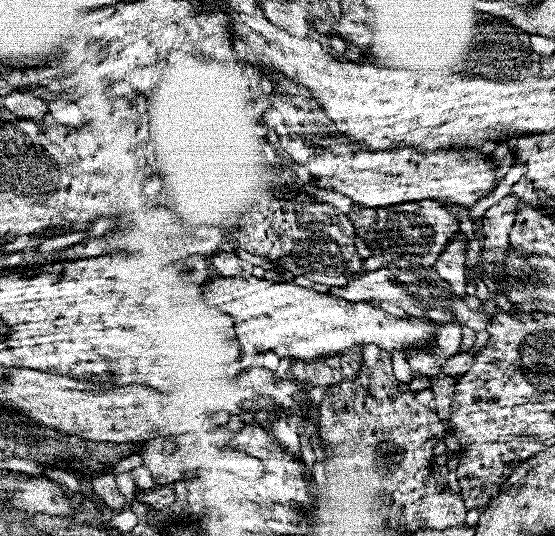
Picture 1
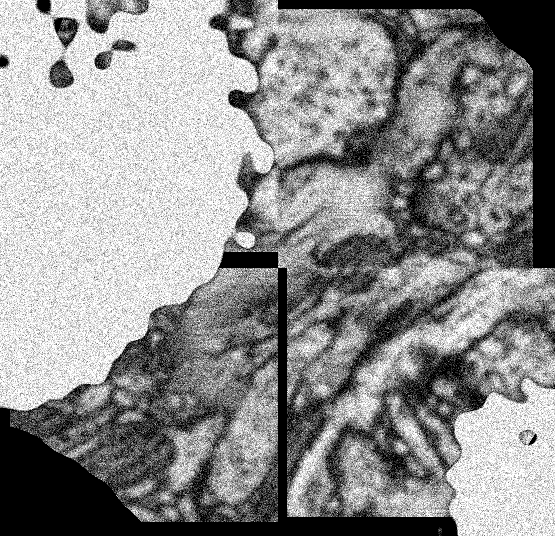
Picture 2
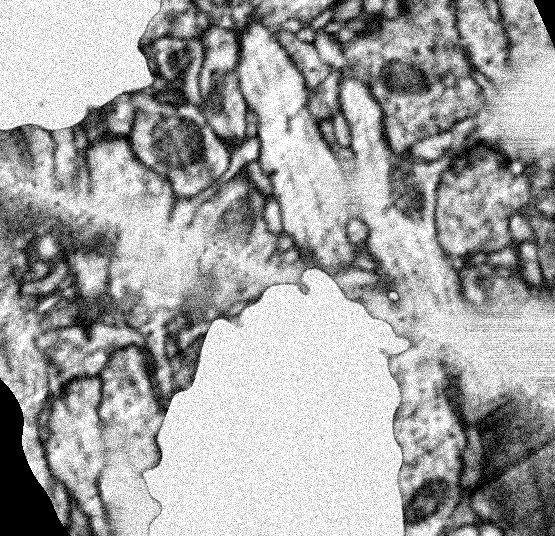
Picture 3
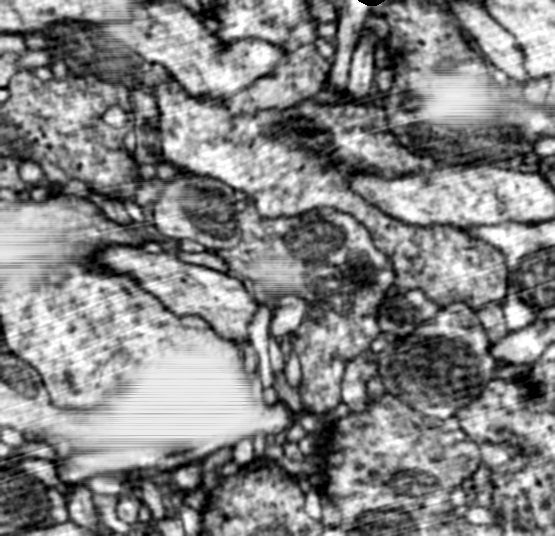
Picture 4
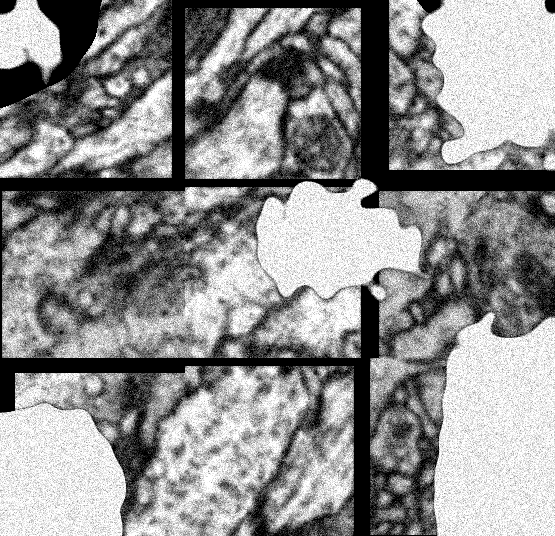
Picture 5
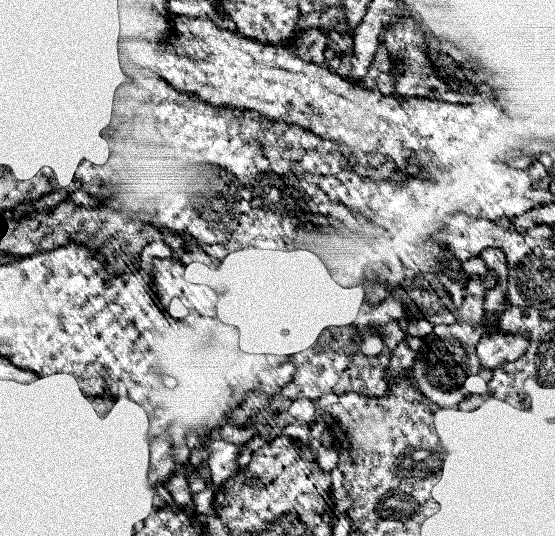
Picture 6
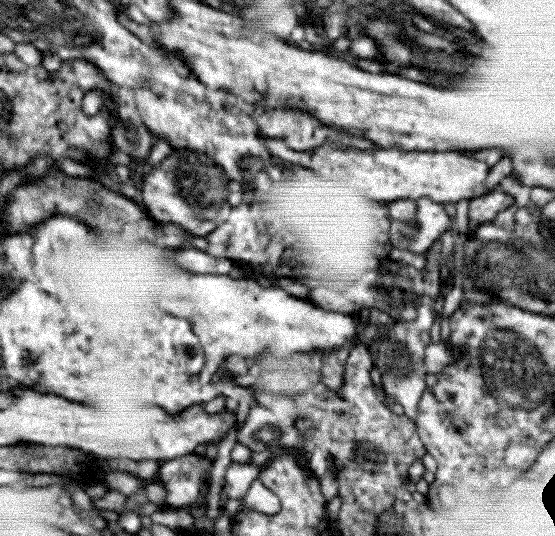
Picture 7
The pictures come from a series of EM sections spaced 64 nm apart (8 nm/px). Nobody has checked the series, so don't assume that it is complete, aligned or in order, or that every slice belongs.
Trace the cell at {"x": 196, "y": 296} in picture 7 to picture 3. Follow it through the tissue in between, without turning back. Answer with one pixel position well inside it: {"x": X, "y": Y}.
{"x": 313, "y": 192}

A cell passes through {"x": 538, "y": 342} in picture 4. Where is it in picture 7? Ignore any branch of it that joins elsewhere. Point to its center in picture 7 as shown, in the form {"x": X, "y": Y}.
{"x": 437, "y": 355}

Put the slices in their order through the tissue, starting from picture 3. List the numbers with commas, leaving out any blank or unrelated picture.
3, 5, 1, 7, 6, 2, 4

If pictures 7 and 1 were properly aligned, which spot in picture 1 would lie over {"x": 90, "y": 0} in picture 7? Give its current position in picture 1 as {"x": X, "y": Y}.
{"x": 107, "y": 12}

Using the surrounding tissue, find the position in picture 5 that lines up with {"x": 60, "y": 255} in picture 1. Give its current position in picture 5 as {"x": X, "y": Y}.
{"x": 135, "y": 474}

